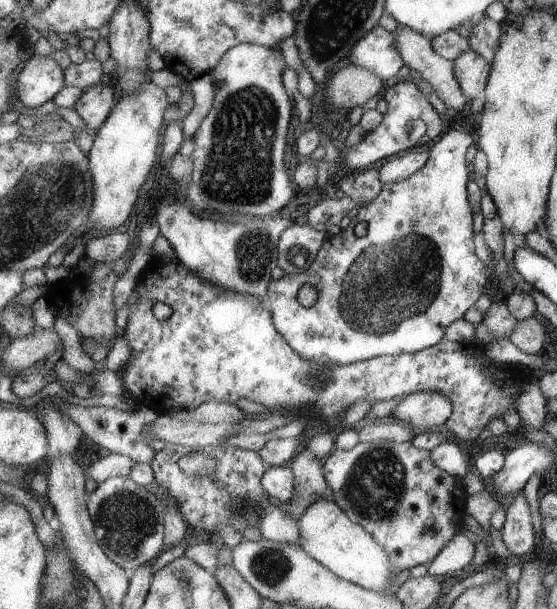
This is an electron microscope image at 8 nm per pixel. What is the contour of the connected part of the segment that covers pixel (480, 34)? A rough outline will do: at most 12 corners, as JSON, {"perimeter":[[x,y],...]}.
{"perimeter":[[484,17],[470,30],[471,49],[491,64],[501,44],[501,25]]}

